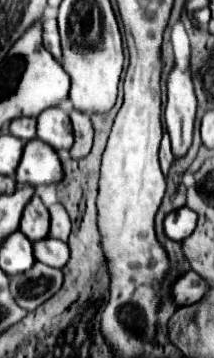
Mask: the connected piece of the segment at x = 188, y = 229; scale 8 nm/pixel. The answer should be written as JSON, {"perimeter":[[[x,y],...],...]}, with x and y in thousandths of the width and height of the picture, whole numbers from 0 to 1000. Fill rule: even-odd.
{"perimeter":[[[846,578],[827,589],[799,589],[771,606],[771,651],[808,673],[874,668],[921,634],[921,595],[883,578]]]}

